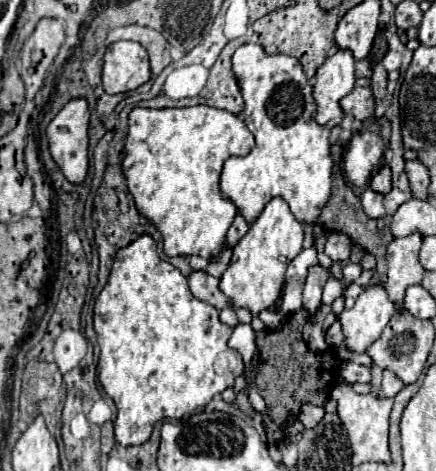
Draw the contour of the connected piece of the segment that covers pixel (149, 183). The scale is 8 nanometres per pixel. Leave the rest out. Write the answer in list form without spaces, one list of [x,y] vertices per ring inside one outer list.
[[[194,105],[194,107],[174,107],[174,109],[144,109],[144,107],[134,107],[128,115],[128,137],[126,137],[126,143],[124,143],[124,161],[122,161],[122,173],[126,177],[126,185],[128,185],[128,191],[132,193],[134,197],[134,203],[136,203],[136,209],[148,217],[156,227],[158,231],[162,233],[162,239],[164,239],[164,253],[168,257],[178,257],[178,255],[200,255],[200,257],[212,257],[216,255],[224,243],[226,243],[226,231],[230,229],[232,221],[236,215],[232,215],[232,203],[222,199],[220,195],[220,189],[218,189],[218,183],[220,183],[220,171],[222,171],[222,165],[228,157],[244,157],[248,155],[248,151],[252,151],[254,147],[254,135],[248,131],[246,123],[240,121],[236,115],[224,111],[224,109],[216,109],[216,107],[210,107],[210,105]]]

